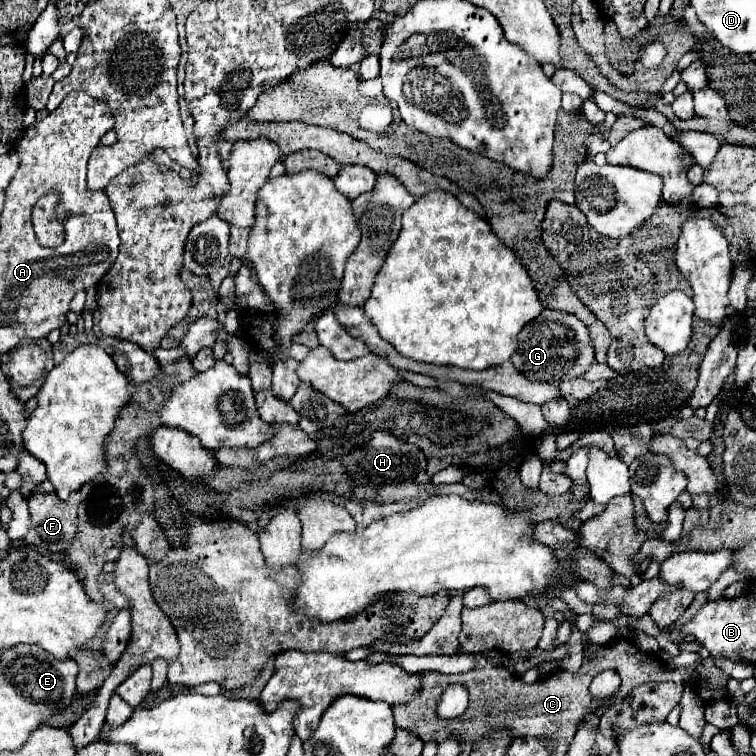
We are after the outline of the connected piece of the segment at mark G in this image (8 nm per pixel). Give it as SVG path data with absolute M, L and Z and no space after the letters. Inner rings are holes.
M545 309L535 321L527 323L519 333L517 351L511 357L515 369L519 369L531 381L547 381L561 383L569 379L577 379L591 363L595 361L595 353L589 341L587 327L573 315Z

